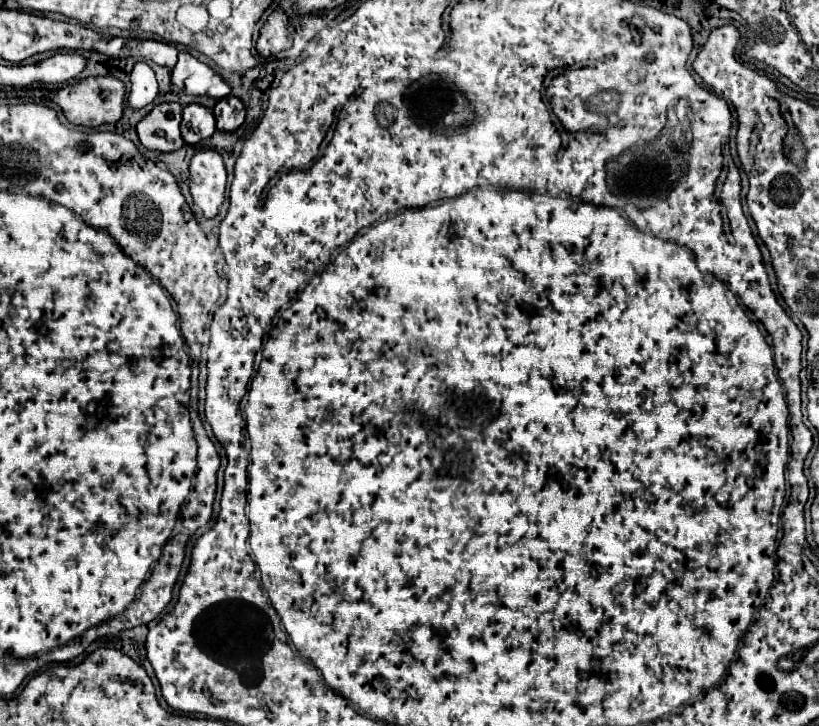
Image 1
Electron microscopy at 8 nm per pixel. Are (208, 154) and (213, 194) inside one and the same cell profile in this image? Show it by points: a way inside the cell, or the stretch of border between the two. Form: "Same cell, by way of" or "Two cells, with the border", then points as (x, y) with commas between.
Same cell, by way of (211, 194)

